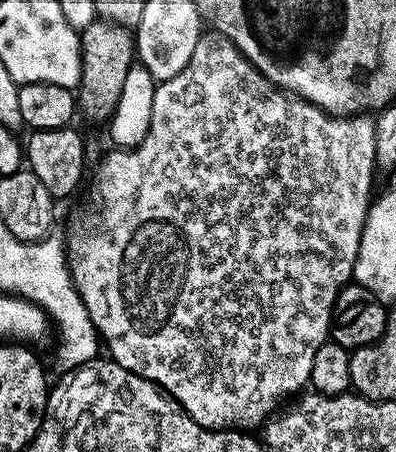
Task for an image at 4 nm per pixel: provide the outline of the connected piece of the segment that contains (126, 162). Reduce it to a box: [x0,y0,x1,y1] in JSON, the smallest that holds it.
[66,31,376,429]

